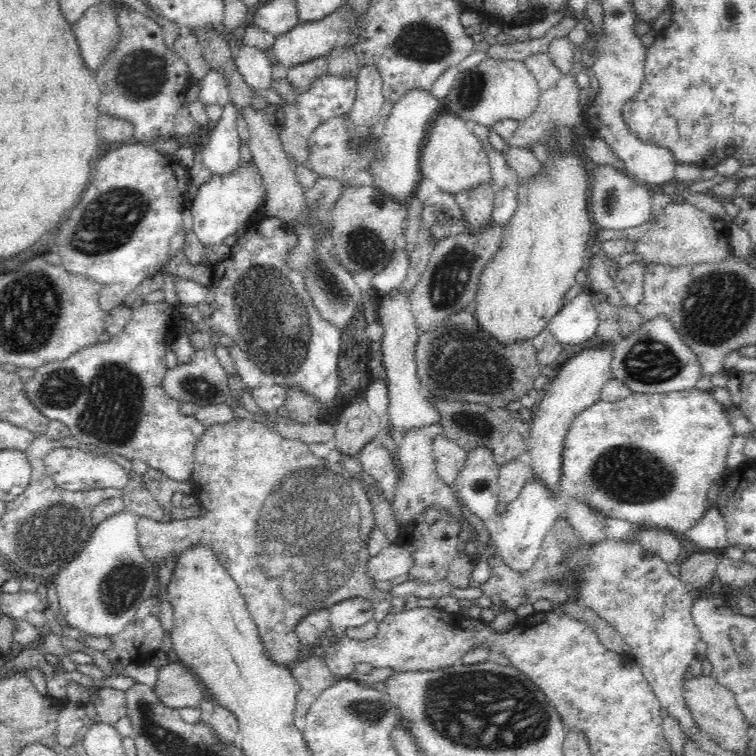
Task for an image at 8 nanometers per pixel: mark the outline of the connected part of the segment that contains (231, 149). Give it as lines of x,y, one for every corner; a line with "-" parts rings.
232,101
226,103
217,126
209,132
207,144
201,150
202,166
208,167
214,175
229,175
242,162
236,127
238,115

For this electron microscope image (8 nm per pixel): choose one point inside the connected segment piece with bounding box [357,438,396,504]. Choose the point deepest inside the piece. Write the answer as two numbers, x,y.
377,461

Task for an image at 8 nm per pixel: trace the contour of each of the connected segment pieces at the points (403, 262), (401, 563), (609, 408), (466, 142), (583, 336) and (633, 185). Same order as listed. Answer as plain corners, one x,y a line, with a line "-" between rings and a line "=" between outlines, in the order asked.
401,241
396,247
390,262
387,263
386,268
383,268
378,274
375,274
371,287
382,298
388,295
390,291
397,289
402,285
406,274
408,274
408,251
405,249
406,243
=
396,543
380,551
380,554
368,559
366,572
374,581
391,581
409,574
413,560
409,550
=
690,388
688,390
680,390
680,392
666,392
666,394
634,394
631,392
630,396
626,396
626,398
614,400
614,402
598,400
592,406
586,407
586,410
582,410
580,414
575,416
574,422
572,422
564,440
562,476
557,495
568,499
577,498
580,502
585,502
588,506
608,518
626,520
633,523
635,527
664,529
683,537
684,533
690,530
700,520
700,517
706,514
706,511
713,506
708,503
708,490
712,488
716,478
724,477
727,469
726,455
736,435
734,427
730,425
729,415
726,411
727,405
718,402
716,397
714,397
715,393
717,391
713,388
709,391
=
446,110
438,112
434,122
430,124
420,152
419,165
421,176
435,182
440,191
448,194
456,195
458,192
492,181
488,153
482,146
482,140
472,131
471,123
=
585,289
576,298
563,304
547,328
559,343
574,345
582,344
597,335
599,322
591,291
=
593,164
592,182
589,182
590,210
598,228
606,230
626,230
647,222
651,216
652,194
650,187
637,184
628,174
610,164

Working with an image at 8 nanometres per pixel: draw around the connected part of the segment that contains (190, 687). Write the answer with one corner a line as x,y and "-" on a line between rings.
180,662
159,668
154,689
158,698
172,708
200,708
204,699
196,677

